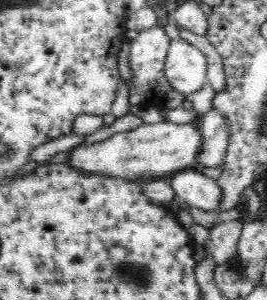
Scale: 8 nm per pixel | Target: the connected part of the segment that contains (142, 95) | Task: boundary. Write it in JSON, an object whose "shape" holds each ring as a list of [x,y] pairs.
{"shape":[[[156,26],[146,31],[141,31],[136,39],[130,41],[129,67],[132,71],[130,81],[129,100],[130,106],[141,109],[154,107],[164,109],[166,95],[174,91],[169,80],[165,78],[165,57],[171,41],[162,27]]]}

